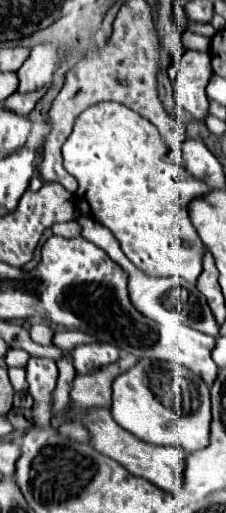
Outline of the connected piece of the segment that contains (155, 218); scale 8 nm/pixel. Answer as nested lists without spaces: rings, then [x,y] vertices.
[[[117,102],[97,104],[77,118],[77,124],[63,144],[61,154],[67,172],[73,174],[81,186],[83,200],[89,206],[89,216],[113,232],[121,244],[123,254],[139,270],[143,270],[147,276],[173,276],[183,278],[189,284],[197,282],[203,270],[201,256],[205,254],[205,244],[189,220],[187,204],[197,198],[197,192],[207,192],[209,188],[203,180],[195,178],[177,158],[173,158],[171,148],[165,148],[161,134],[147,118]]]

